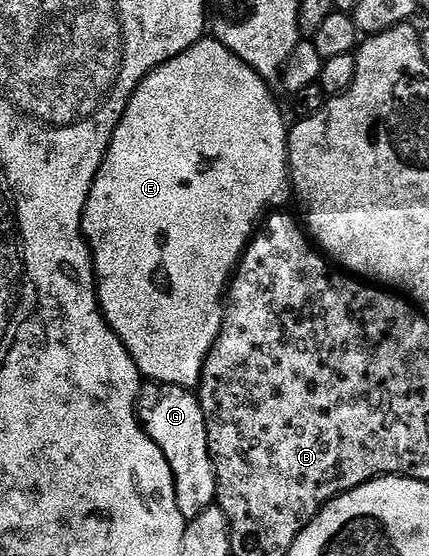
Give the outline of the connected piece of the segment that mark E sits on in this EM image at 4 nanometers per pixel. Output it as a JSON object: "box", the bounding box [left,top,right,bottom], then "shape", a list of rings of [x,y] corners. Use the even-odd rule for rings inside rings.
{"box":[83,36,289,388],"shape":[[[204,36],[200,38],[197,44],[193,44],[188,50],[181,52],[173,60],[161,64],[153,73],[146,74],[143,77],[142,84],[133,92],[133,96],[129,100],[129,104],[125,108],[125,112],[113,132],[113,140],[109,144],[105,160],[93,180],[93,188],[89,192],[89,200],[83,209],[83,237],[87,239],[87,245],[91,248],[91,260],[95,263],[95,285],[99,296],[99,308],[103,311],[104,320],[109,323],[112,332],[125,344],[129,356],[133,356],[133,360],[137,364],[140,375],[142,375],[148,383],[158,384],[160,386],[181,386],[184,388],[198,387],[199,378],[203,374],[203,365],[209,356],[209,352],[213,348],[213,344],[217,340],[219,329],[223,323],[225,291],[230,283],[232,274],[235,272],[235,267],[238,266],[240,258],[243,257],[243,251],[246,250],[247,243],[251,241],[253,235],[256,233],[261,219],[268,213],[269,208],[271,208],[267,206],[273,205],[274,202],[282,196],[283,189],[288,189],[289,163],[287,160],[287,135],[289,133],[289,122],[283,119],[283,114],[279,111],[279,106],[275,103],[275,98],[271,95],[271,90],[267,86],[270,86],[268,79],[262,78],[257,72],[253,72],[253,68],[249,68],[249,64],[245,64],[236,54],[229,52],[229,48],[225,48],[225,44],[221,44],[218,38],[214,36]]]}

